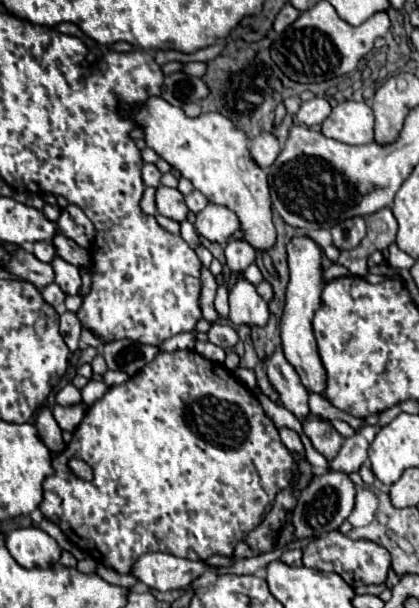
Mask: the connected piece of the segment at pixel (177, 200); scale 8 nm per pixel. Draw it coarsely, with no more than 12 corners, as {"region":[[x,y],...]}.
{"region":[[158,186],[158,212],[186,220],[188,206],[178,188]]}

